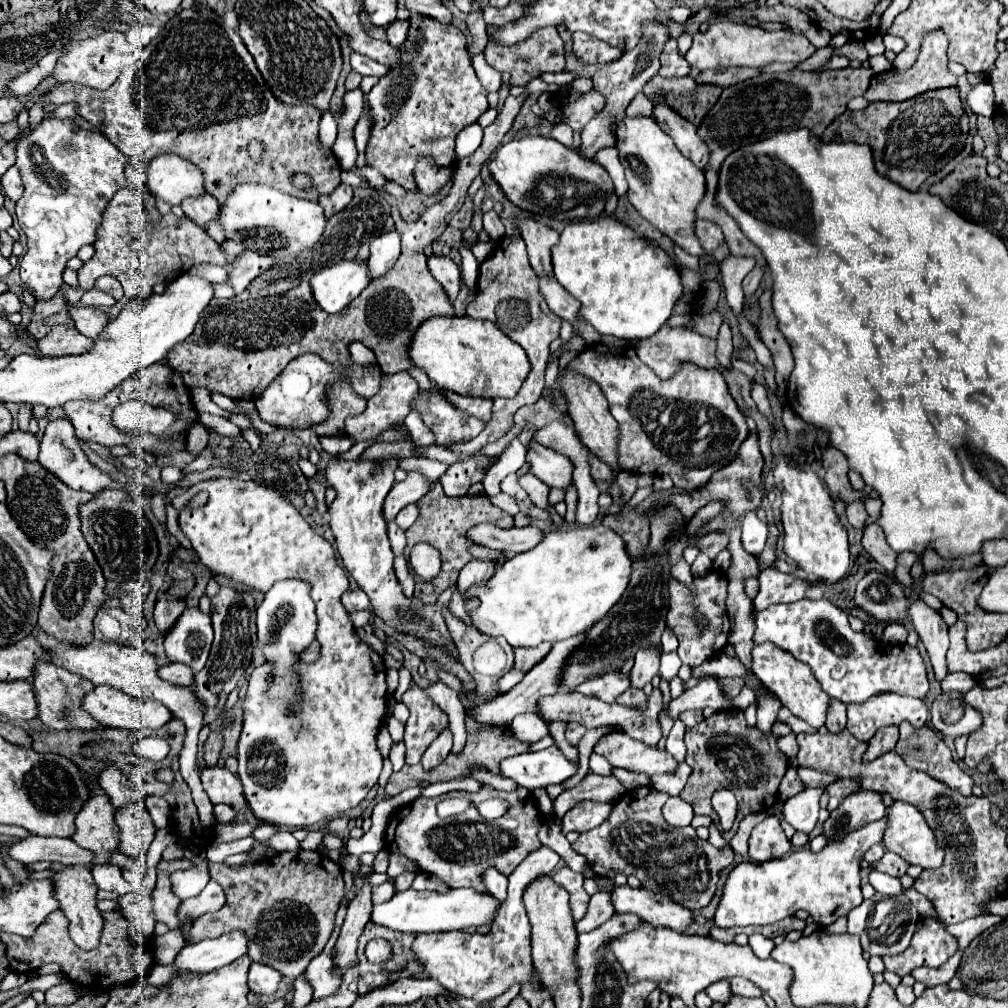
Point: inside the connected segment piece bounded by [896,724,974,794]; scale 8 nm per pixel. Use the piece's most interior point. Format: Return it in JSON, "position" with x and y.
{"position":[923,749]}

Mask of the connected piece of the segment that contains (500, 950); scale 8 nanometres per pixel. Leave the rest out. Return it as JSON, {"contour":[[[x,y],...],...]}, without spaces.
{"contour":[[[540,846],[530,852],[516,870],[508,876],[508,898],[504,900],[496,924],[490,934],[468,934],[468,932],[438,932],[438,934],[416,934],[412,942],[412,954],[422,966],[428,978],[440,982],[446,990],[460,996],[472,998],[478,1004],[492,1002],[496,996],[506,992],[512,984],[524,984],[530,980],[534,970],[530,960],[530,924],[522,904],[524,888],[538,876],[548,874],[556,868],[560,856],[550,846]]]}

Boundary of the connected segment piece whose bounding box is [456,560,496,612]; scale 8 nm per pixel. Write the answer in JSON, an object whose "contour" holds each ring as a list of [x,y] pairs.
{"contour":[[[472,560],[468,566],[462,568],[456,588],[462,594],[466,612],[472,612],[472,608],[476,608],[476,600],[468,600],[466,596],[468,588],[472,588],[472,584],[486,584],[494,576],[494,572],[496,572],[496,564],[488,560]]]}

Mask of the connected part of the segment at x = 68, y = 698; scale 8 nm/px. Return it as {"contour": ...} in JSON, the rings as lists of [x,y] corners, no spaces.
{"contour":[[[36,660],[36,666],[34,666],[32,672],[34,672],[34,676],[32,676],[30,684],[32,684],[32,688],[34,688],[34,696],[36,696],[40,720],[42,720],[46,726],[50,726],[50,728],[54,728],[54,730],[70,730],[70,728],[92,730],[92,728],[98,728],[98,726],[100,726],[100,724],[96,724],[96,720],[94,720],[88,712],[84,712],[82,706],[80,706],[82,696],[84,696],[88,690],[94,688],[88,680],[84,680],[82,676],[72,674],[72,672],[68,672],[68,670],[64,670],[64,668],[58,668],[58,666],[50,664],[50,662],[42,662],[42,660]]]}

